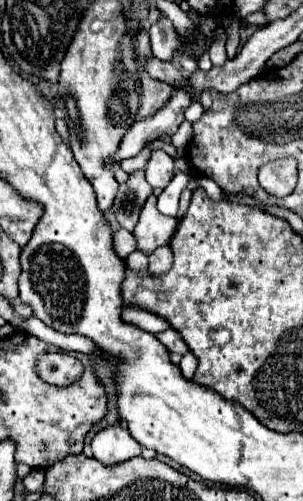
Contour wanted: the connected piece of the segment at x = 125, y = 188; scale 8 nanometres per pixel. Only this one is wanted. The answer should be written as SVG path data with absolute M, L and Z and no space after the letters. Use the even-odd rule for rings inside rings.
M133 172L129 176L127 184L119 186L113 210L115 210L115 216L123 228L133 232L137 218L139 218L139 210L143 208L145 200L151 194L153 194L153 188L147 184L143 172Z

